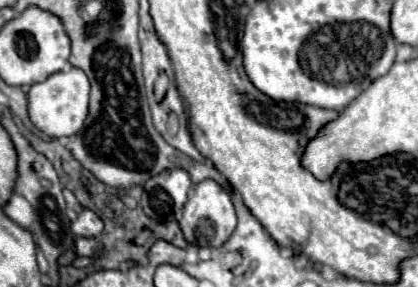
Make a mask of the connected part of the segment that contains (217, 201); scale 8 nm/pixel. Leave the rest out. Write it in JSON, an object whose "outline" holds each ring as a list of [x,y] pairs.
{"outline":[[[215,180],[199,182],[193,188],[193,192],[191,192],[191,196],[189,196],[189,200],[187,200],[185,208],[183,208],[183,218],[181,218],[179,224],[181,224],[181,230],[183,230],[185,238],[191,244],[195,244],[195,246],[207,244],[211,248],[219,248],[233,234],[233,230],[237,226],[235,206],[231,202],[229,192],[223,190]]]}

